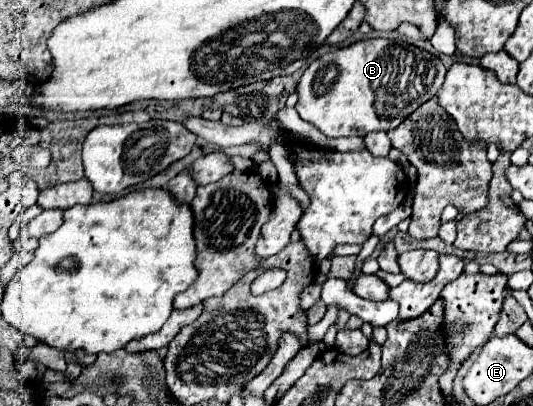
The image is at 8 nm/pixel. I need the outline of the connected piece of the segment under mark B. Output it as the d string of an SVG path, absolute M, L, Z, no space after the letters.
M375 38L375 40L359 40L347 48L331 50L321 58L313 60L297 84L297 112L303 120L315 124L325 136L339 138L339 136L367 136L369 132L377 130L391 130L397 128L409 114L413 114L421 104L437 94L445 80L447 68L443 62L421 50L417 46L399 46L393 40Z

